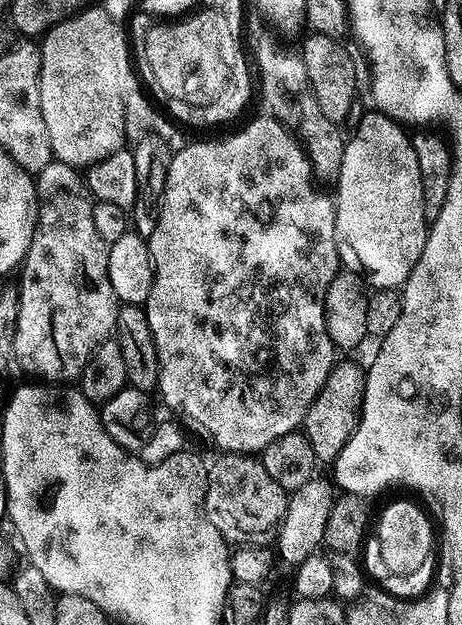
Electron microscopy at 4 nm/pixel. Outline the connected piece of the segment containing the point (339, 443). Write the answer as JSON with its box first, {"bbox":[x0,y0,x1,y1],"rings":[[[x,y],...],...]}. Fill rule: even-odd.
{"bbox":[302,360,365,462],"rings":[[[340,360],[331,369],[325,379],[321,391],[309,407],[307,416],[303,419],[302,432],[313,447],[316,462],[334,462],[336,455],[345,447],[345,443],[353,435],[355,426],[359,424],[363,408],[363,383],[365,373],[351,361]]]}

